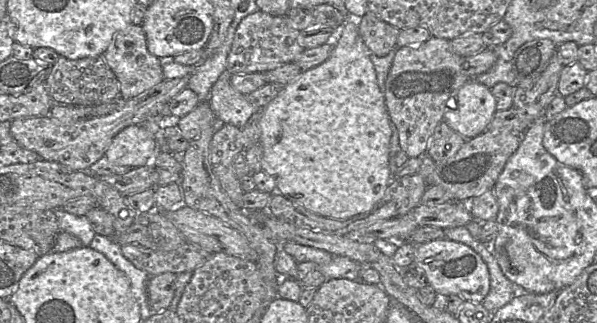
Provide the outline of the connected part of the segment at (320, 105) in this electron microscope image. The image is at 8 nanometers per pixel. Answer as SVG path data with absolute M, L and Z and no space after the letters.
M347 16L346 23L338 31L337 44L333 47L329 58L322 64L301 72L298 77L283 86L279 94L261 109L259 124L261 129L260 143L263 148L262 170L275 178L276 192L291 201L302 204L309 211L323 217L347 220L370 212L383 198L392 180L389 169L390 140L392 136L390 118L386 109L384 94L379 88L376 71L369 55L370 52L358 31L358 20Z

